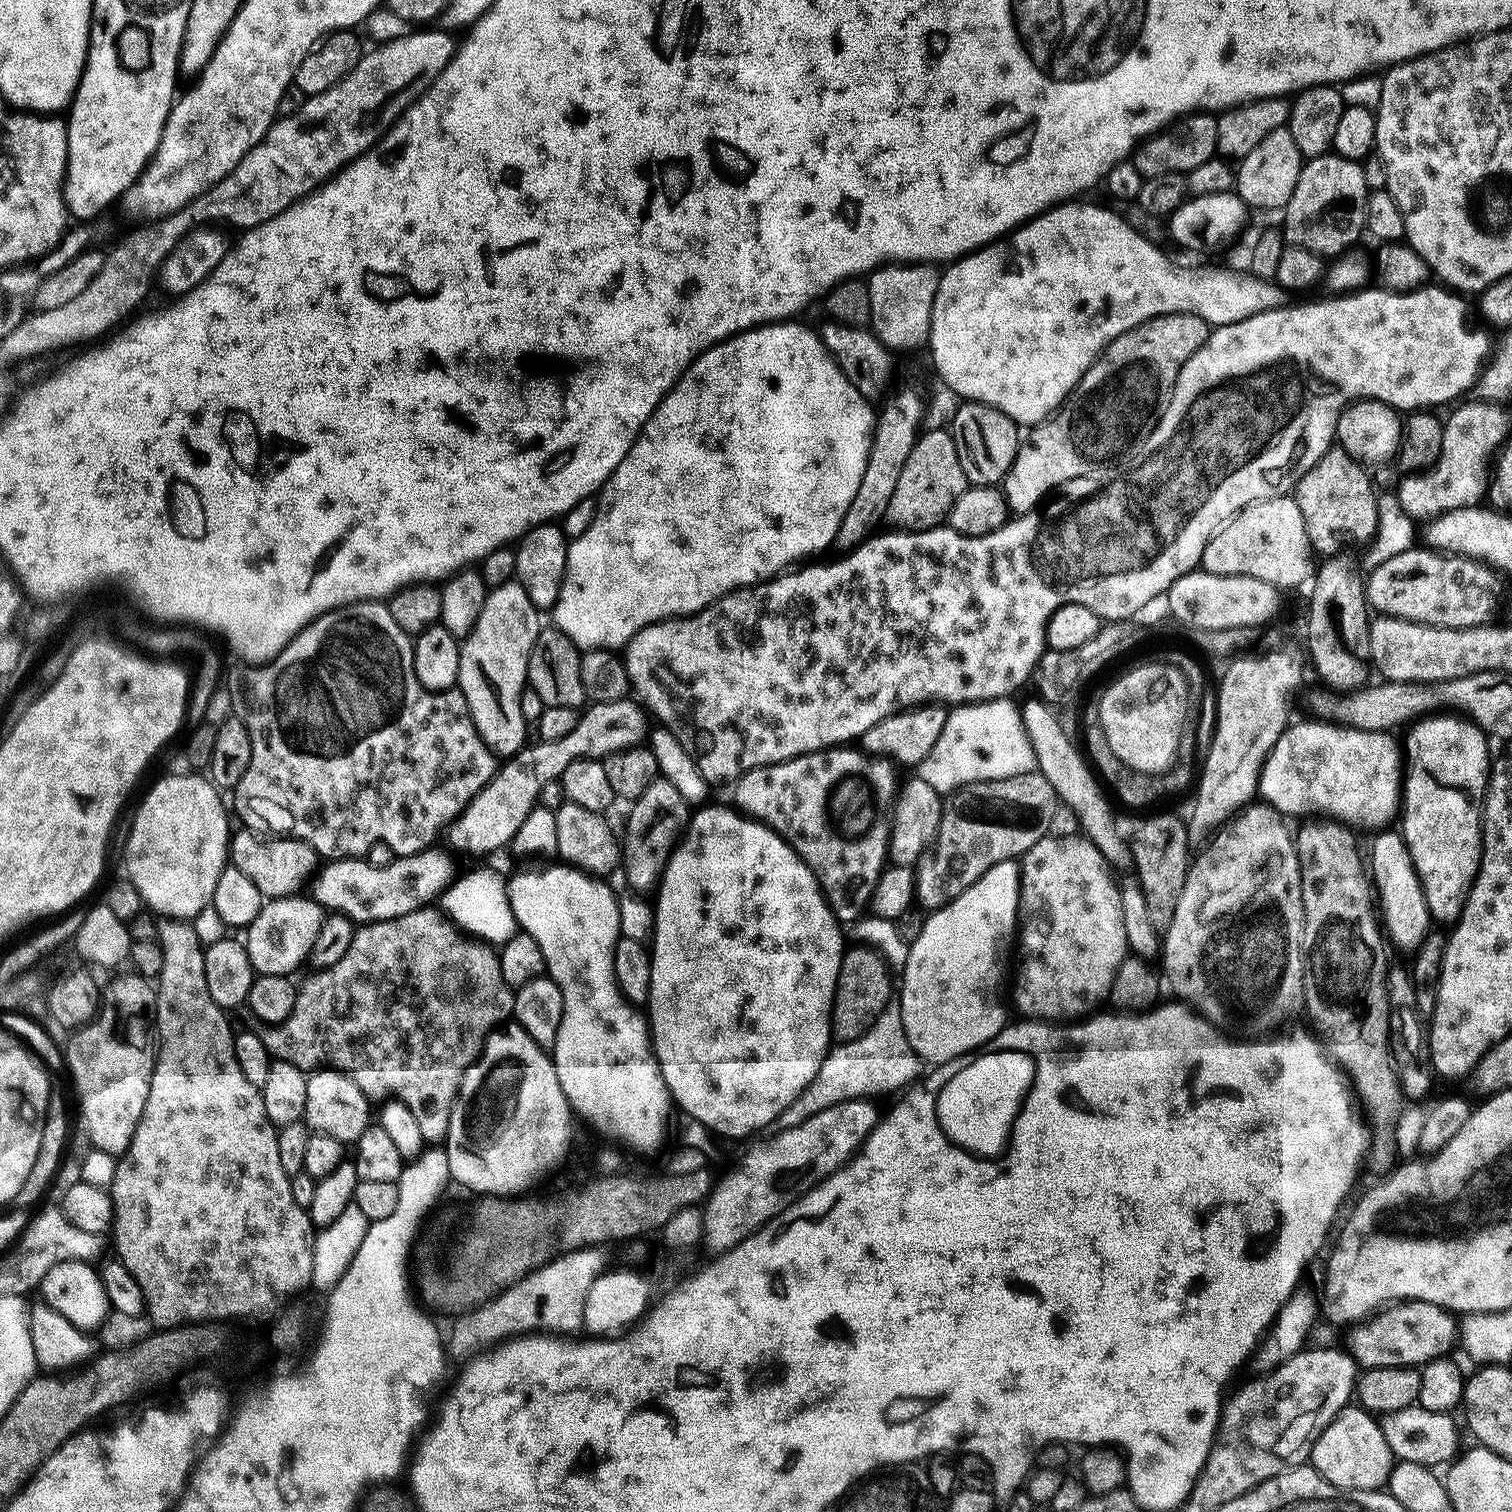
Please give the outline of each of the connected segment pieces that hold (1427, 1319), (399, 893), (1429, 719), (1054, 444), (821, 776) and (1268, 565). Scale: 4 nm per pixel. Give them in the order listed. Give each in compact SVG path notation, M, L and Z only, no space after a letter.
M1405 1300L1385 1307L1353 1327L1351 1332L1350 1351L1361 1369L1423 1366L1431 1360L1447 1357L1451 1353L1448 1351L1458 1344L1457 1317L1447 1308L1421 1300Z
M437 847L412 856L393 858L386 866L370 866L367 859L349 858L325 863L315 873L311 899L329 913L347 916L357 925L373 924L431 905L452 883L454 873L449 860Z
M1428 714L1417 719L1411 725L1413 728L1409 730L1408 737L1402 740L1402 756L1406 761L1402 768L1402 835L1426 894L1428 912L1433 921L1455 922L1460 919L1460 911L1480 869L1482 805L1490 775L1490 740L1482 729L1463 715L1436 715L1440 714Z
M1175 312L1142 322L1107 344L1099 358L1076 383L1076 389L1069 394L1068 399L1048 419L1027 429L1014 462L1002 481L1002 493L1007 507L1011 511L1013 508L1013 513L1016 514L1031 512L1051 488L1059 489L1074 478L1088 476L1091 468L1114 459L1131 444L1143 444L1154 426L1158 426L1166 406L1170 406L1170 398L1174 394L1182 366L1186 366L1188 359L1207 342L1209 331L1207 320L1189 312Z
M837 746L825 748L822 752L806 752L803 756L794 756L791 760L782 761L781 764L767 764L761 768L750 770L739 776L734 782L734 788L736 788L735 807L745 816L751 816L753 820L765 824L767 828L772 828L803 858L808 869L816 875L816 881L824 889L824 897L828 899L828 904L836 913L837 920L841 922L855 922L861 919L871 905L876 883L880 881L880 875L884 872L888 860L888 842L892 839L893 809L898 797L898 780L896 782L896 772L892 769L893 761L883 756L869 754L859 747L857 749L852 747L856 746Z
M1286 495L1256 500L1243 508L1206 542L1199 567L1210 574L1258 578L1284 590L1309 579L1314 568L1312 559L1314 553L1302 522L1302 510L1298 510L1291 495Z

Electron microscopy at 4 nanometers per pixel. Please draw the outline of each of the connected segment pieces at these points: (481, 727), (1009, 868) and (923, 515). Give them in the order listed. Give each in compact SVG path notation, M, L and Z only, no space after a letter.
M515 582L489 591L474 630L463 637L458 666L458 690L466 698L470 718L490 751L500 758L516 755L525 747L522 694L528 682L530 650L538 638L541 613L530 602L530 594Z
M1007 860L1006 862L998 862L990 870L986 870L986 874L982 874L982 878L978 878L978 882L974 882L966 890L962 890L962 894L958 894L958 898L954 898L946 906L935 909L931 913L932 916L920 928L920 933L908 945L908 957L906 958L906 966L902 970L901 978L898 980L898 1003L900 1005L900 1013L902 1014L902 1026L906 1030L906 1038L910 1042L910 1046L914 1046L914 1050L919 1054L921 1061L927 1062L929 1065L939 1066L950 1062L959 1056L967 1056L990 1043L995 1036L1009 1023L1010 1017L1004 1009L1004 996L1000 991L1004 988L1004 975L1008 972L1008 955L1013 955L1014 941L1018 936L1018 917L1020 915L1020 864L1016 860Z
M947 427L928 428L916 438L916 445L902 466L902 475L894 485L894 494L886 517L887 523L896 530L925 532L928 528L938 528L945 523L950 506L970 487L966 474L958 462L958 450L954 438Z

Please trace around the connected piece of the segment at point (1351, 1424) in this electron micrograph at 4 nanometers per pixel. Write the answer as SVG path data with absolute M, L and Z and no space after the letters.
M1359 1406L1343 1408L1322 1430L1314 1442L1311 1467L1318 1475L1339 1488L1355 1492L1374 1492L1383 1489L1392 1473L1394 1457L1384 1437L1381 1421Z

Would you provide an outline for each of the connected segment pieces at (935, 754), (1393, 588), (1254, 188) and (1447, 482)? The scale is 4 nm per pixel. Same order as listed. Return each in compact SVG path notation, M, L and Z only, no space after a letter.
M1001 698L953 707L946 718L946 726L942 726L942 735L934 742L934 750L930 750L918 766L922 782L934 786L936 792L951 794L965 784L1037 771L1035 750L1024 730L1021 711L1012 702Z
M1413 546L1402 554L1394 554L1394 558L1388 558L1386 562L1380 564L1379 566L1373 567L1371 569L1372 573L1367 573L1366 576L1366 595L1368 598L1369 605L1377 613L1386 616L1397 616L1403 620L1412 620L1416 624L1433 624L1439 628L1478 628L1489 623L1488 620L1496 612L1496 607L1500 604L1500 580L1502 581L1502 576L1497 569L1479 561L1472 560L1469 556L1462 556L1459 554L1445 554L1440 550L1433 550L1431 547L1423 546Z
M1288 127L1273 130L1266 134L1250 154L1239 161L1236 168L1237 196L1248 205L1249 209L1276 208L1282 210L1290 202L1290 194L1294 194L1294 186L1298 186L1298 174L1304 169L1305 157L1300 155L1297 144Z
M1491 402L1471 403L1464 404L1461 408L1453 407L1453 412L1446 416L1440 457L1430 471L1421 470L1415 474L1405 475L1400 489L1394 492L1400 509L1412 517L1413 521L1428 522L1441 516L1443 512L1453 512L1459 508L1477 505L1485 495L1490 482L1490 459L1501 447L1506 433L1500 429L1501 405Z

